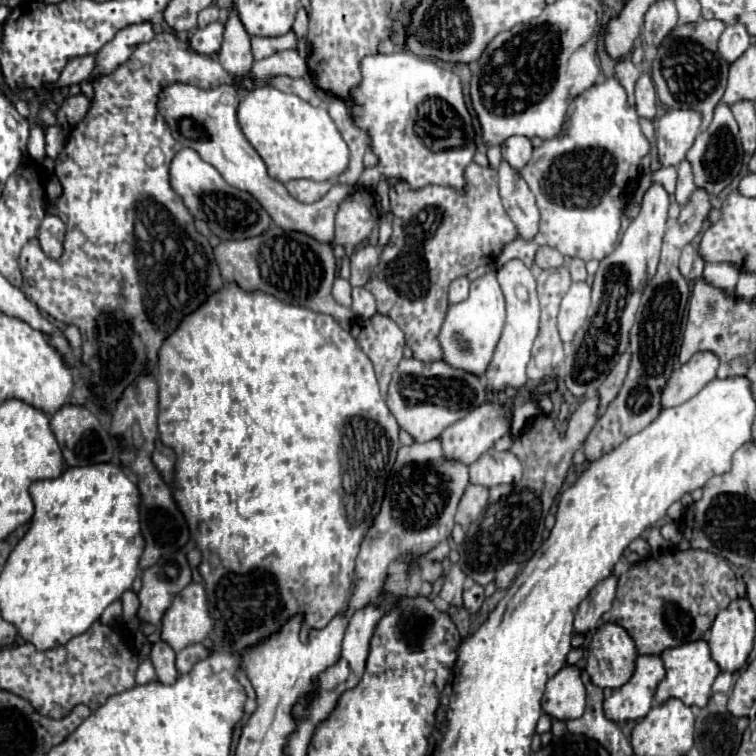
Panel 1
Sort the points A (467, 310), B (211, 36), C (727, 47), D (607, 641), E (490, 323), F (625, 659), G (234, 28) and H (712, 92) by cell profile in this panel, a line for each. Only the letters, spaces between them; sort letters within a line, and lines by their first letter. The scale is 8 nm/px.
A E
B
C
D F
G
H

